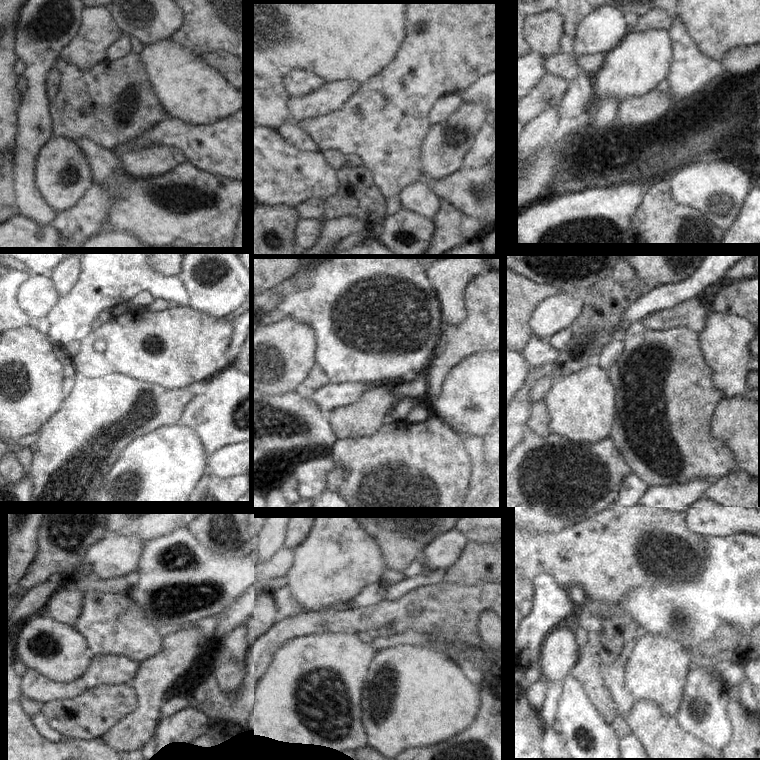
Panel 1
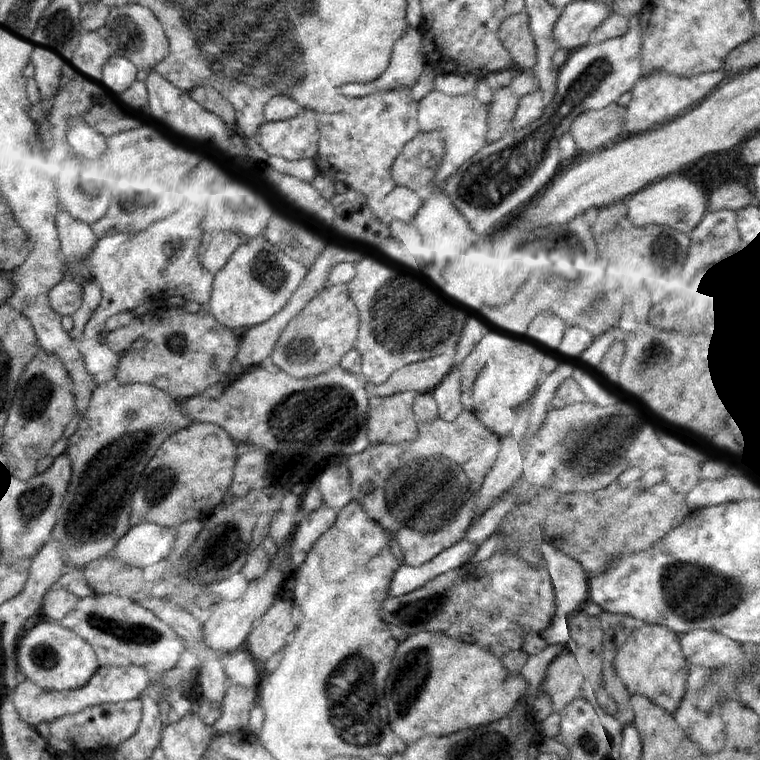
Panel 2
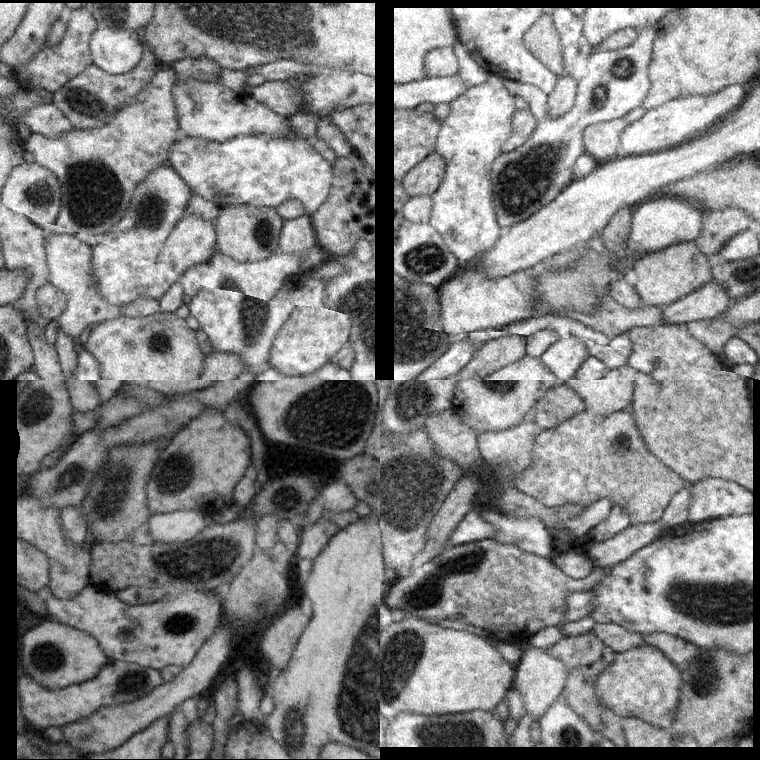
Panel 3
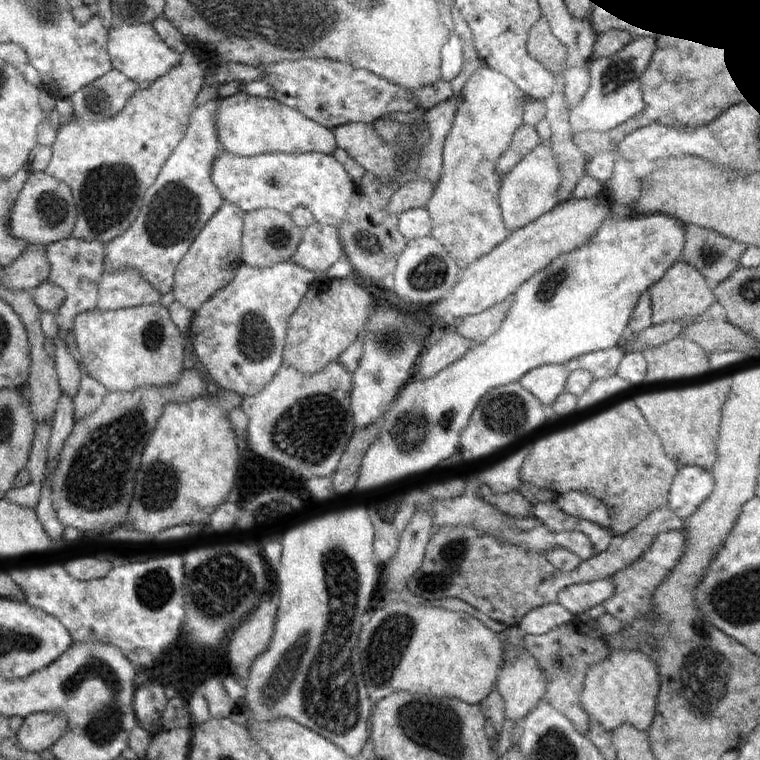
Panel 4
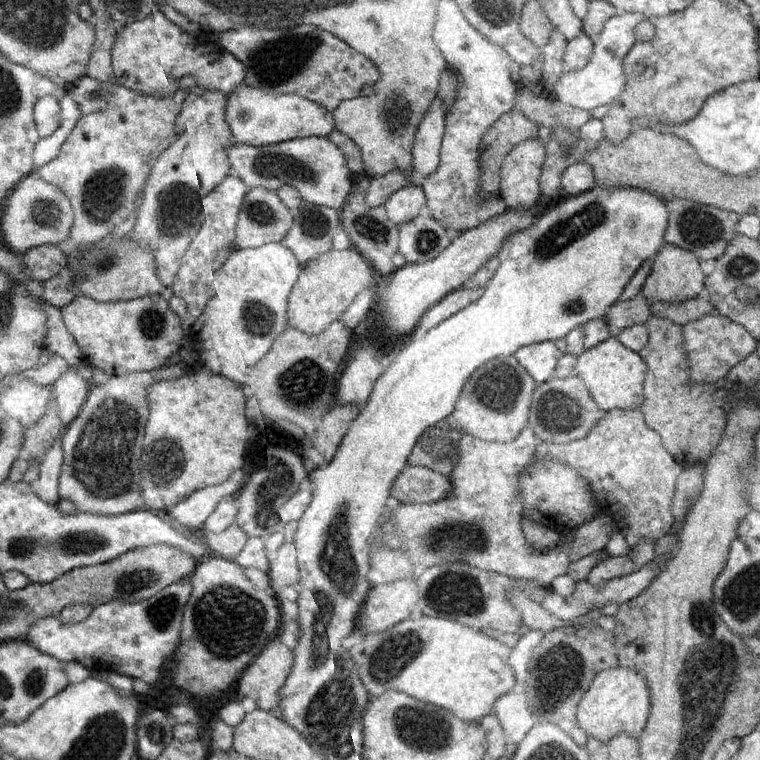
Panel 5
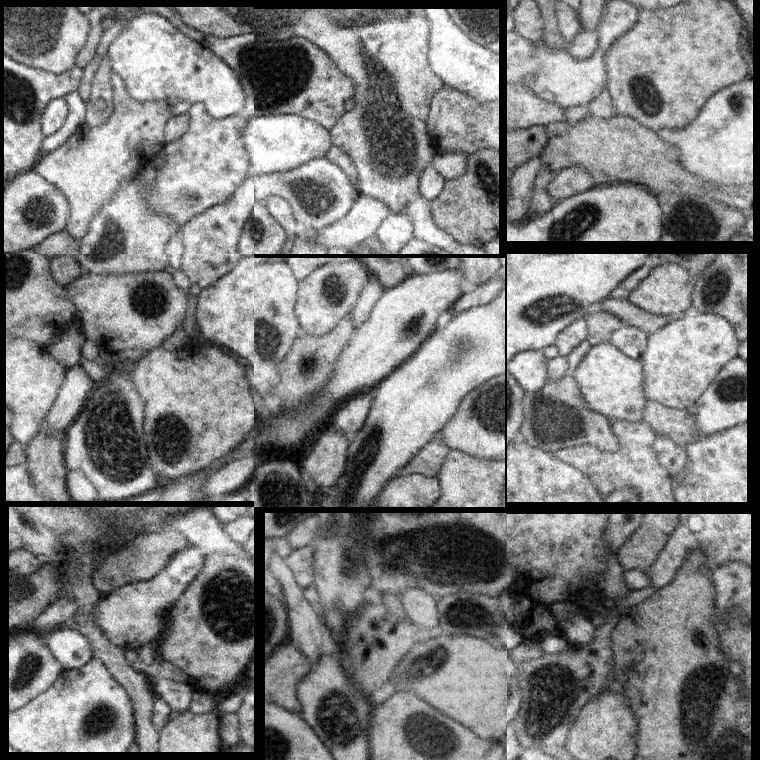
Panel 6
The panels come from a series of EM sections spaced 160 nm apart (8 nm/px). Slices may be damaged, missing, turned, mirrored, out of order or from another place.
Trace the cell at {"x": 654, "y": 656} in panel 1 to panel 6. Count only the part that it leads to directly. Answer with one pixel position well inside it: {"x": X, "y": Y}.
{"x": 607, "y": 730}

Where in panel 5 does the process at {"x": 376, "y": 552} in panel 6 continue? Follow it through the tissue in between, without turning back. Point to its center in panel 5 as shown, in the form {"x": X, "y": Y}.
{"x": 479, "y": 525}

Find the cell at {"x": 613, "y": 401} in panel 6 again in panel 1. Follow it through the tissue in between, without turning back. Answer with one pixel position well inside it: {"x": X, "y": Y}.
{"x": 581, "y": 408}

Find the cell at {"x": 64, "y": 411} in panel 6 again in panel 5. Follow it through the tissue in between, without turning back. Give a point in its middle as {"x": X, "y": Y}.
{"x": 70, "y": 392}

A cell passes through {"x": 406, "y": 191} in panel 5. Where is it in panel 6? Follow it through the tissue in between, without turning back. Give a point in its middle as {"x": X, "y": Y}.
{"x": 397, "y": 231}

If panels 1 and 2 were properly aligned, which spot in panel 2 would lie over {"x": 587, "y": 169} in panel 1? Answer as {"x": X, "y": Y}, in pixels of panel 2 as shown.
{"x": 556, "y": 176}

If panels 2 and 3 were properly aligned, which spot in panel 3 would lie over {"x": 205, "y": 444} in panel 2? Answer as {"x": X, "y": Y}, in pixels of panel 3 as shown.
{"x": 213, "y": 444}

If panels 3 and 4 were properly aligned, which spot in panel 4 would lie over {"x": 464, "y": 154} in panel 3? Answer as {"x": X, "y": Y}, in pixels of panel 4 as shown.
{"x": 467, "y": 163}

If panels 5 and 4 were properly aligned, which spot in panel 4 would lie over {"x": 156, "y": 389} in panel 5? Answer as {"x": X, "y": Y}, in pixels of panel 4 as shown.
{"x": 156, "y": 392}

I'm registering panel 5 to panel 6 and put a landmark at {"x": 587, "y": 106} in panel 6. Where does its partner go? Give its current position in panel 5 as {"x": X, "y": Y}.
{"x": 591, "y": 109}

